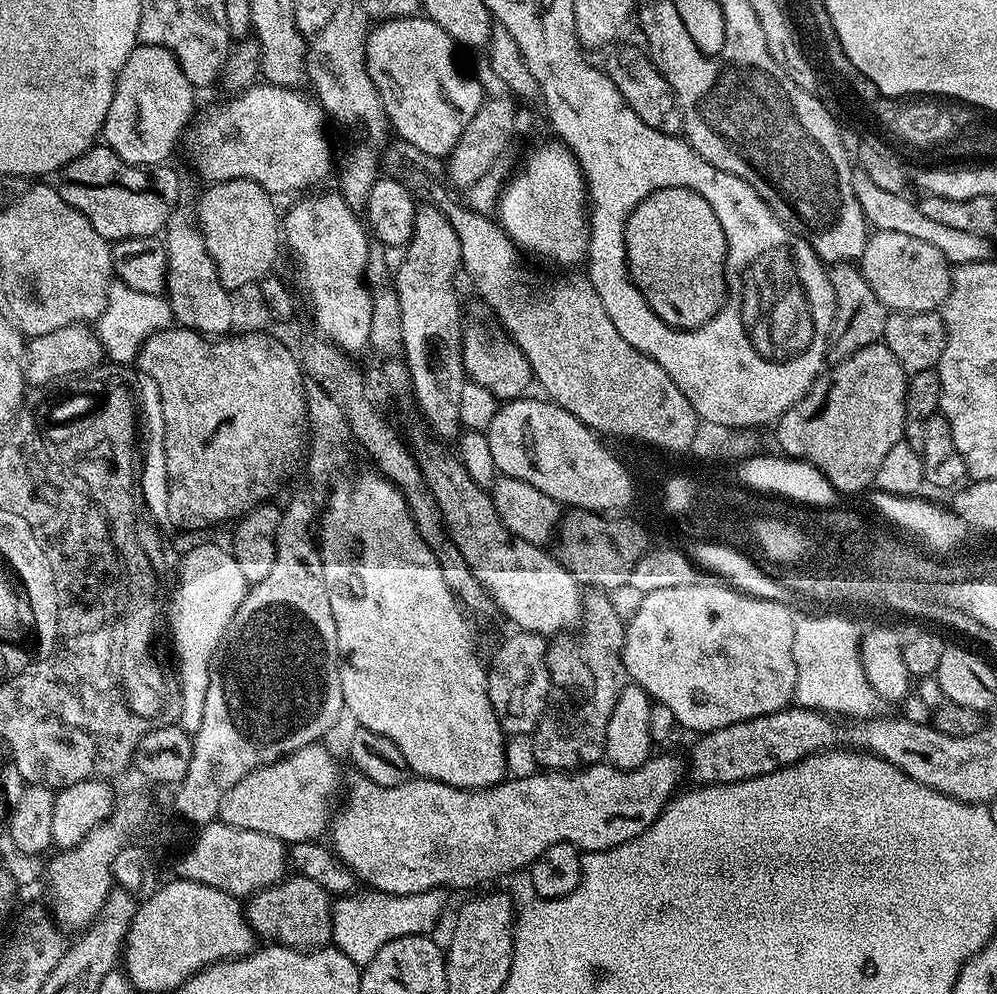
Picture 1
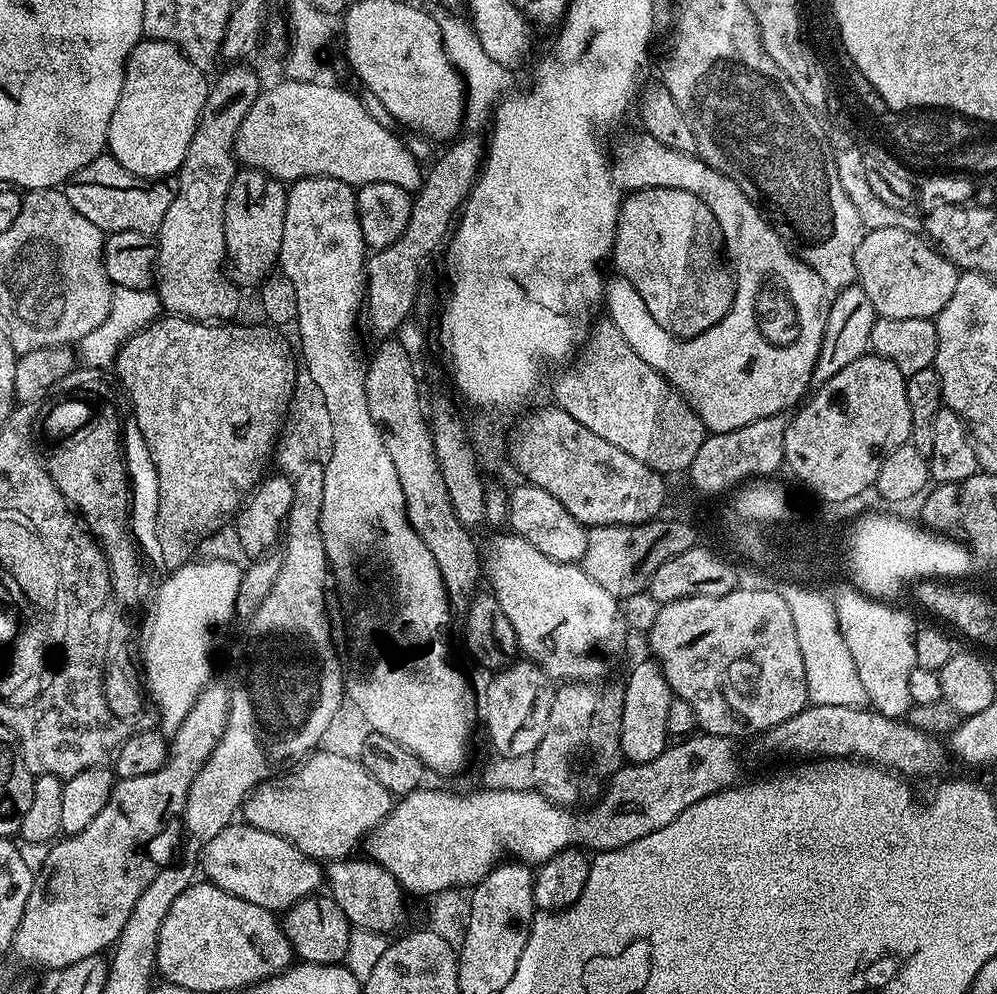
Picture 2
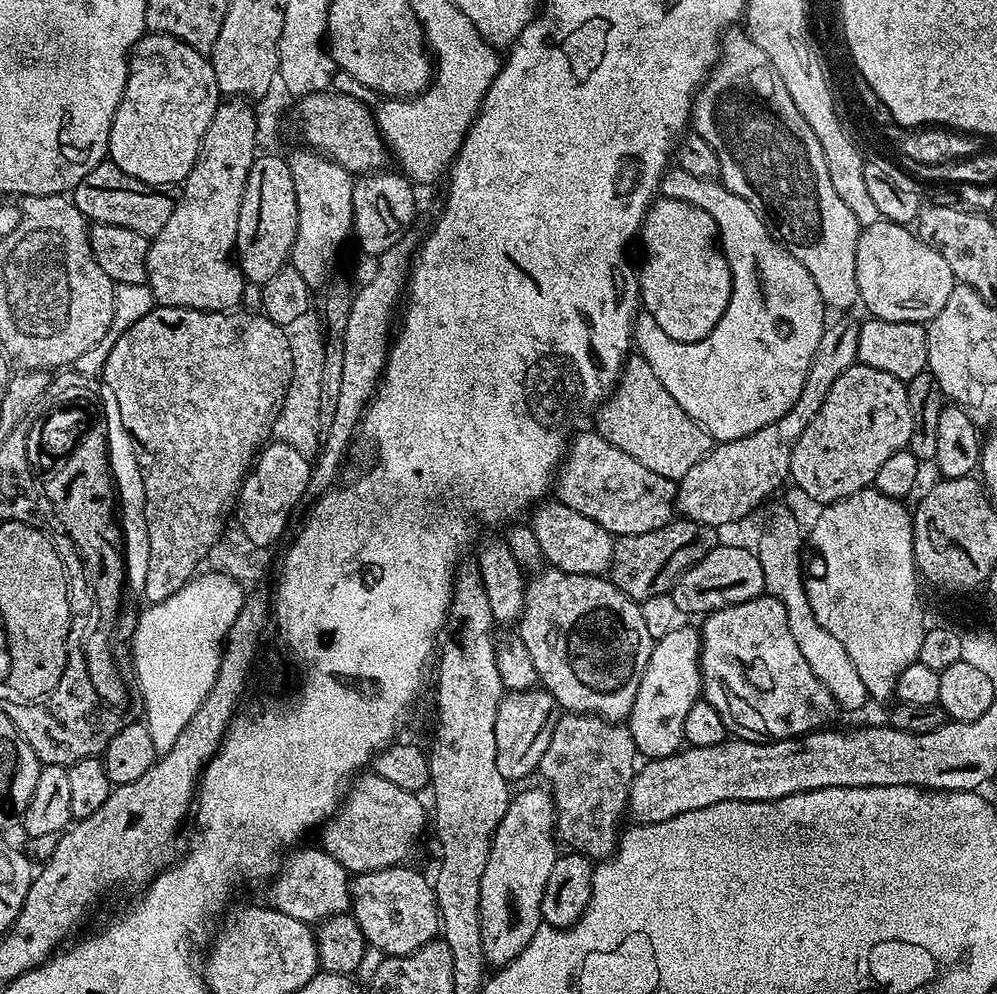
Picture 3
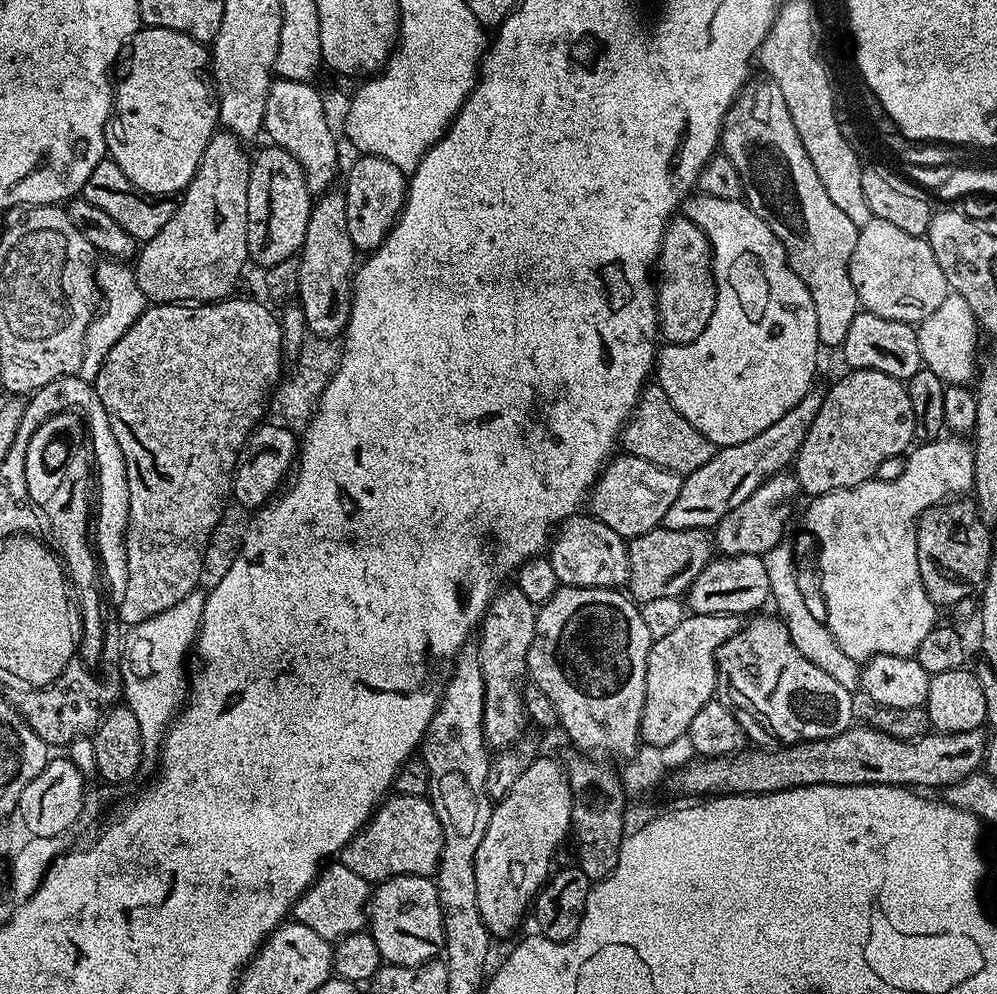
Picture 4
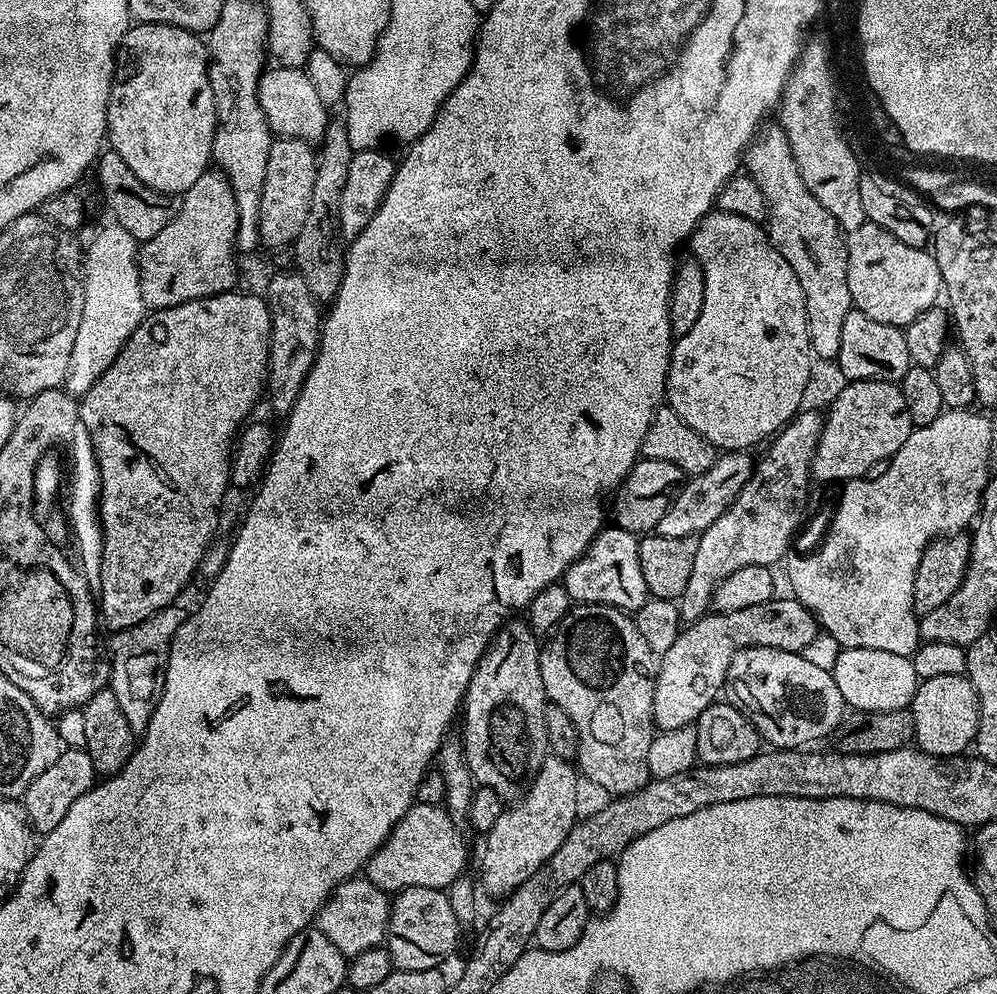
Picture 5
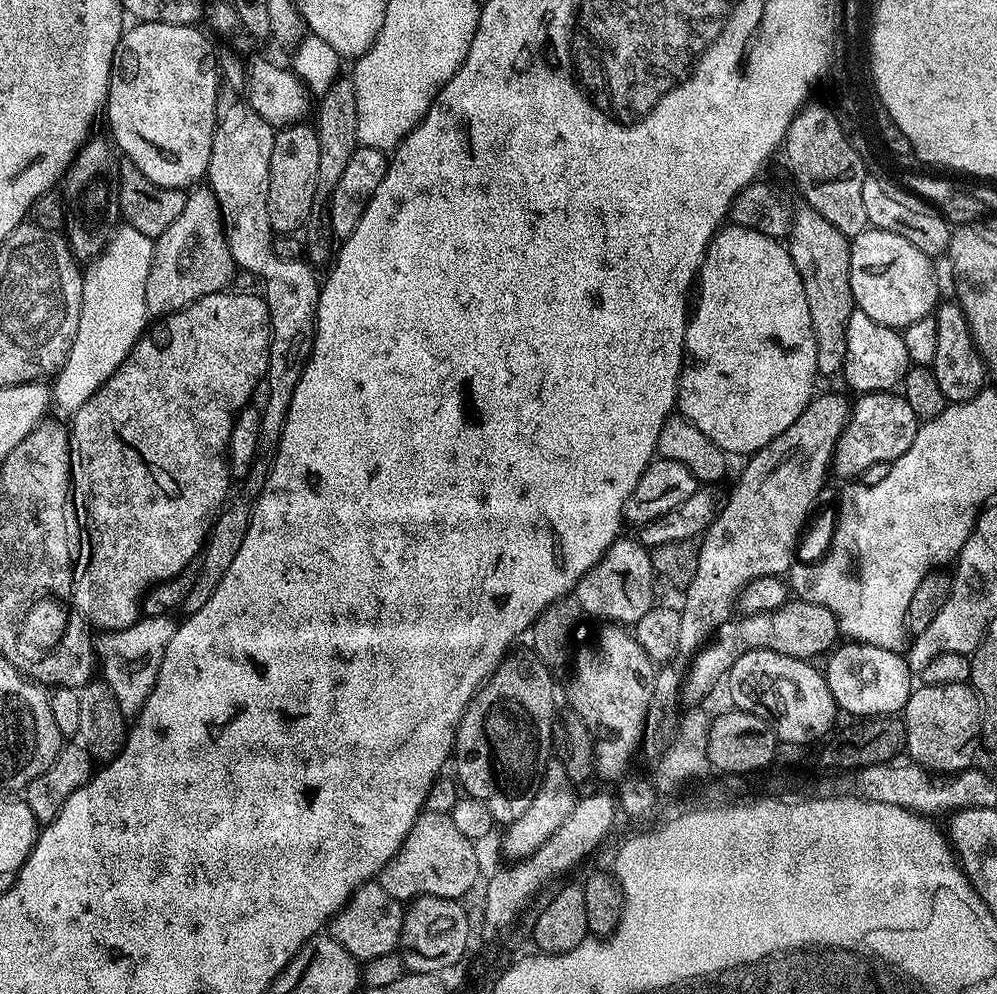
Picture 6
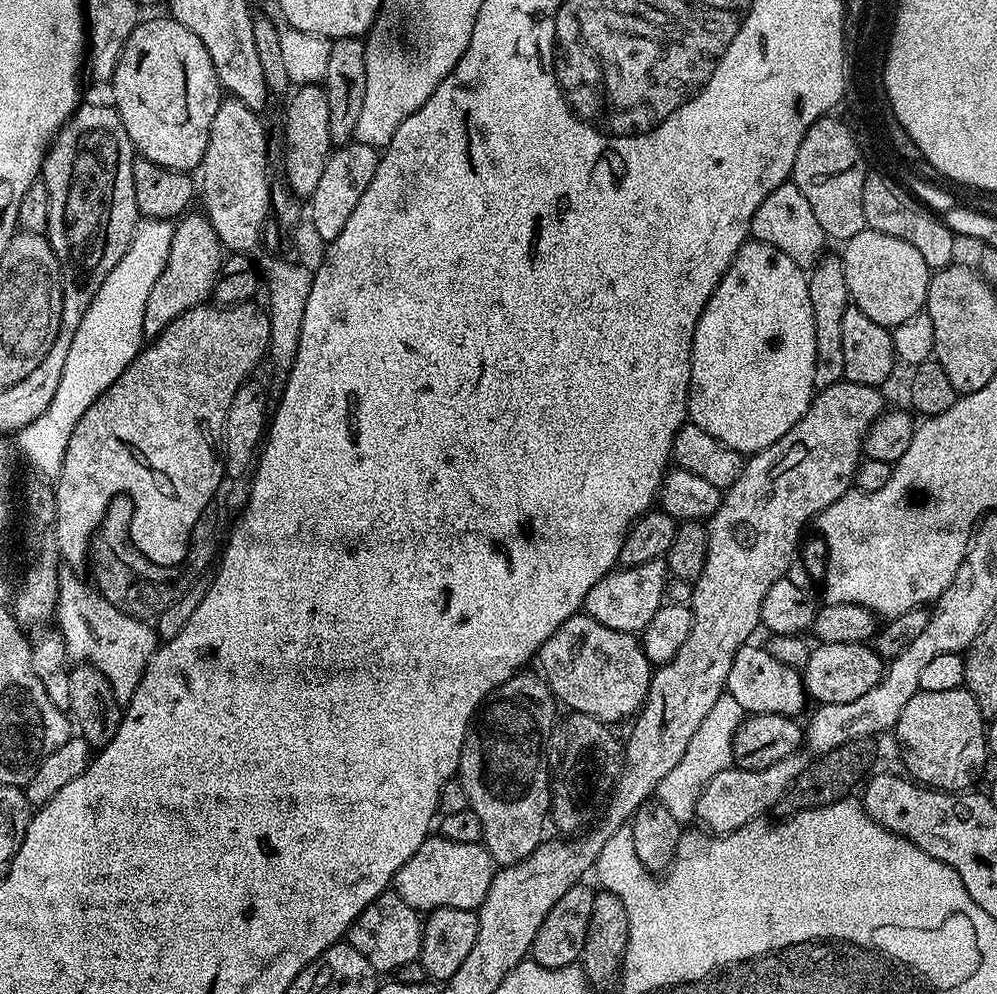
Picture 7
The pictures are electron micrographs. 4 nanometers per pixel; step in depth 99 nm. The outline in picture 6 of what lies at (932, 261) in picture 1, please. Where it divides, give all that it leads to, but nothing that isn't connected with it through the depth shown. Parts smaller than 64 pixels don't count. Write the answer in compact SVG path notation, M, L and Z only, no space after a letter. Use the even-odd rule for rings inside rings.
M869 226L862 234L851 237L850 243L852 303L862 314L870 314L882 326L903 330L937 307L933 261L914 242L906 242L906 238L890 234L890 230Z

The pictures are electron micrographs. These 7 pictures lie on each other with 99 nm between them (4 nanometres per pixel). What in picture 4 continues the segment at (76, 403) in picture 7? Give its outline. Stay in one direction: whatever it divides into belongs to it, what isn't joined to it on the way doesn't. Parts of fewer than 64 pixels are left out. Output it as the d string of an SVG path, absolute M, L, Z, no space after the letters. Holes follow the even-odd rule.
M111 258L101 259L96 266L96 287L102 297L102 303L86 330L84 357L79 371L79 375L89 382L95 381L98 370L103 366L106 354L110 354L114 342L118 342L118 338L122 338L122 334L126 334L126 330L134 326L134 322L144 313L146 307L142 290L138 290L135 271L127 263Z

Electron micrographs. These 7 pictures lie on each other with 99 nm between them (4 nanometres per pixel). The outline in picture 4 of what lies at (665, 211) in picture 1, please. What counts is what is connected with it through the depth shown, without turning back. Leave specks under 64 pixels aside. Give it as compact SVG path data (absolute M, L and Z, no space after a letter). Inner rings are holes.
M683 216L675 217L664 232L656 263L657 323L661 337L667 343L689 344L709 324L716 305L716 280L711 266L712 248L704 229Z

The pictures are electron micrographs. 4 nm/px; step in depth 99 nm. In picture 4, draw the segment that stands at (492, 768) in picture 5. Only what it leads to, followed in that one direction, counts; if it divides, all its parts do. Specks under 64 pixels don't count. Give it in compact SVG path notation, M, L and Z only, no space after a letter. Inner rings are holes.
M504 586L488 603L484 619L480 621L478 645L482 678L485 680L484 739L489 749L513 747L525 735L524 727L529 727L522 685L528 670L528 651L536 633L537 611L537 605L532 604L520 588Z

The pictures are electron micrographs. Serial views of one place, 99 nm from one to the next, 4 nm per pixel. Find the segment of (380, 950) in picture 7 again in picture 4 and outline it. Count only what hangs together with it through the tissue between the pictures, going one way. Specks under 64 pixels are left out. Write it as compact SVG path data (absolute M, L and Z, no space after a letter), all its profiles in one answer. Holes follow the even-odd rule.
M339 862L332 863L321 867L320 874L317 876L315 882L303 892L298 898L298 902L292 905L291 915L294 917L295 923L302 926L310 926L310 930L314 930L314 934L318 934L330 942L337 942L355 932L365 931L368 923L370 884L369 881L358 878L358 874L354 874L354 870L350 870L350 866Z

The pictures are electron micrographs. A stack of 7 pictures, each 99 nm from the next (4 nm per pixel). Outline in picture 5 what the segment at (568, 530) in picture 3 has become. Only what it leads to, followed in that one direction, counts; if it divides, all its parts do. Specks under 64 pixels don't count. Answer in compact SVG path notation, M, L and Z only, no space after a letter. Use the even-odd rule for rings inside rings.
M615 526L601 527L588 551L564 571L562 583L566 594L577 604L613 604L629 614L635 613L650 598L638 558L639 549L637 533Z

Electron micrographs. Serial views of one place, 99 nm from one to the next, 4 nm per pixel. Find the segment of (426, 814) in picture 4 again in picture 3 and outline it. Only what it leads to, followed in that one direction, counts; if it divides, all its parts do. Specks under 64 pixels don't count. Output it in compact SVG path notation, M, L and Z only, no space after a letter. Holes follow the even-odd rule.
M368 774L357 775L351 781L340 807L336 810L336 815L323 825L319 833L319 843L324 852L330 854L330 858L342 862L342 866L350 874L386 870L403 865L407 861L404 859L415 850L416 843L424 832L424 804L417 793L402 790L402 786L394 786L394 782L386 782L386 778L381 776L364 775Z

